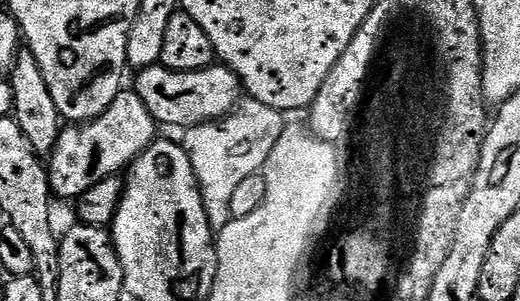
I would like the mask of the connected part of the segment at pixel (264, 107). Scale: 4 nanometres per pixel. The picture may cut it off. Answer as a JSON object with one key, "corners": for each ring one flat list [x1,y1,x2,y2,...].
{"corners":[[245,97,225,118,219,118,217,122,189,126,183,131,182,145,186,156,190,156,202,204,206,208,206,216,213,231,218,232,227,222,232,221,230,200,234,191,240,181,246,180,246,176,263,171,270,152,274,152,274,144,278,144,284,131,284,118,285,111,275,110,270,108,270,104]]}

